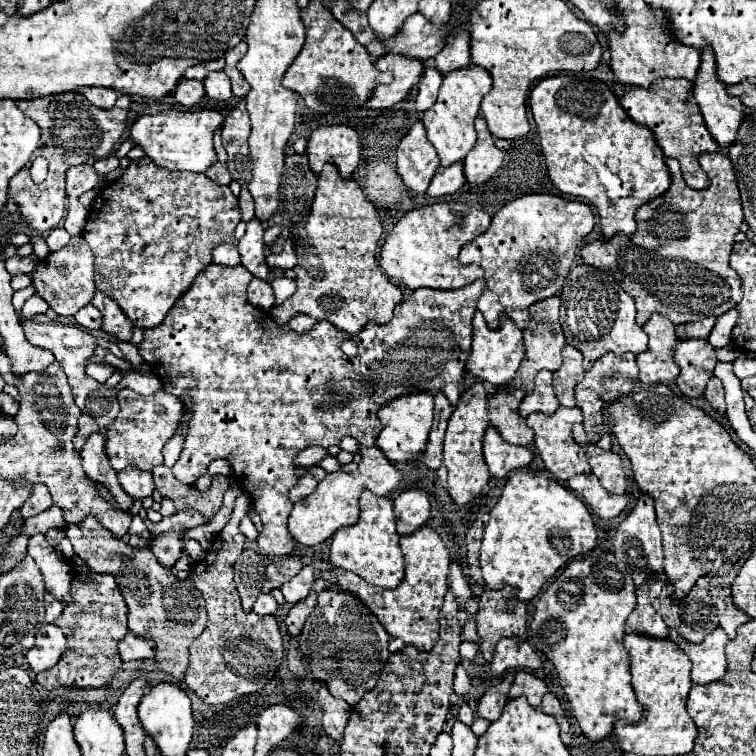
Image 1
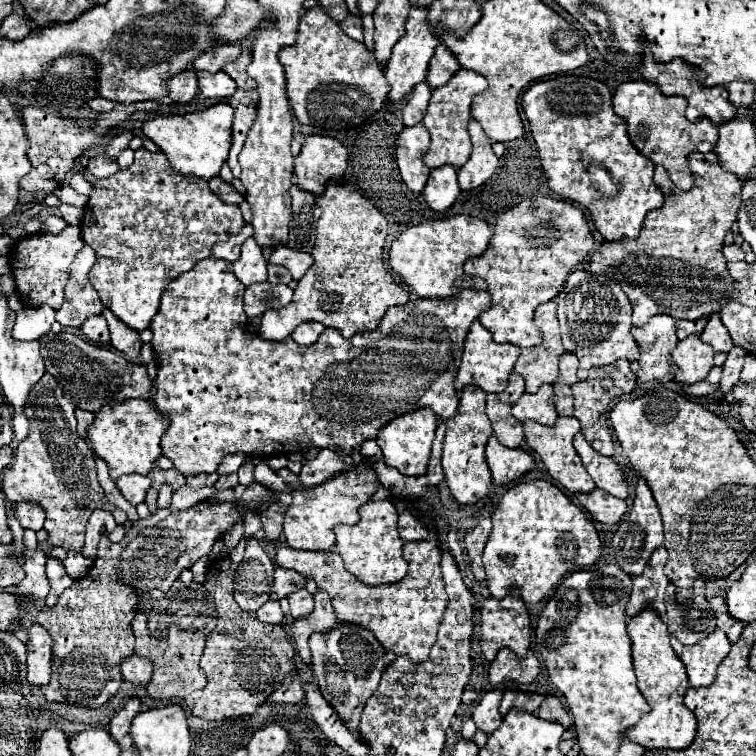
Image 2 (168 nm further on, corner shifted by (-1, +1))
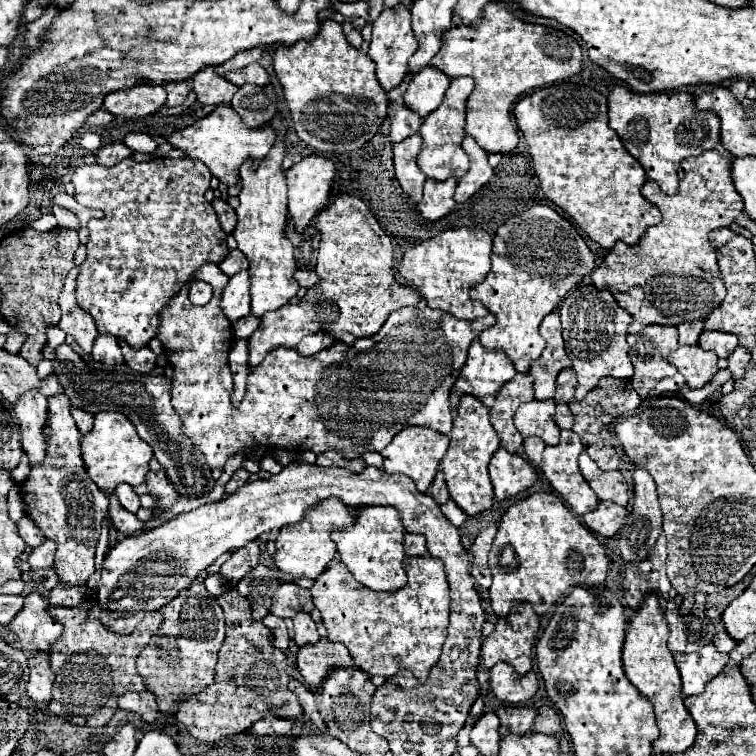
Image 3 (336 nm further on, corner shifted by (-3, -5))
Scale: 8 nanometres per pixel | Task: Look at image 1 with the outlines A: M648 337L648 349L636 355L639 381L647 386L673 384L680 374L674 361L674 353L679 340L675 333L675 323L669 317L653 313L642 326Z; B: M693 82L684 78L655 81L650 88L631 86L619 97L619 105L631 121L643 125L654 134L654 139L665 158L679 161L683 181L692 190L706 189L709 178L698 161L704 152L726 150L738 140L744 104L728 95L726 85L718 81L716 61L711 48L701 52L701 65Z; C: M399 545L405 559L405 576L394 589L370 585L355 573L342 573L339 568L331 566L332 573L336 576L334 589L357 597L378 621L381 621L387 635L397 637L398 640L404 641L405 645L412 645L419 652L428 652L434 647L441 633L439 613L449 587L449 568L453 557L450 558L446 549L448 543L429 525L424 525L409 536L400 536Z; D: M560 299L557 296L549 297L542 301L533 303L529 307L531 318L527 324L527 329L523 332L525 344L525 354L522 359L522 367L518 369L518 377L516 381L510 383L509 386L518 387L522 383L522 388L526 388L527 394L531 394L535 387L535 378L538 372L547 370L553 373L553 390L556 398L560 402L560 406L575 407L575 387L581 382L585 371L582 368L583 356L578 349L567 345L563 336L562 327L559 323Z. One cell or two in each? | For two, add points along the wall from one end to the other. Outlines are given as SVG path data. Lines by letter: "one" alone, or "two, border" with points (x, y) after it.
A: one
B: two, border (693, 82), (690, 92), (701, 112), (709, 135), (720, 148)
C: one
D: two, border (566, 344), (560, 352), (561, 364), (553, 374)

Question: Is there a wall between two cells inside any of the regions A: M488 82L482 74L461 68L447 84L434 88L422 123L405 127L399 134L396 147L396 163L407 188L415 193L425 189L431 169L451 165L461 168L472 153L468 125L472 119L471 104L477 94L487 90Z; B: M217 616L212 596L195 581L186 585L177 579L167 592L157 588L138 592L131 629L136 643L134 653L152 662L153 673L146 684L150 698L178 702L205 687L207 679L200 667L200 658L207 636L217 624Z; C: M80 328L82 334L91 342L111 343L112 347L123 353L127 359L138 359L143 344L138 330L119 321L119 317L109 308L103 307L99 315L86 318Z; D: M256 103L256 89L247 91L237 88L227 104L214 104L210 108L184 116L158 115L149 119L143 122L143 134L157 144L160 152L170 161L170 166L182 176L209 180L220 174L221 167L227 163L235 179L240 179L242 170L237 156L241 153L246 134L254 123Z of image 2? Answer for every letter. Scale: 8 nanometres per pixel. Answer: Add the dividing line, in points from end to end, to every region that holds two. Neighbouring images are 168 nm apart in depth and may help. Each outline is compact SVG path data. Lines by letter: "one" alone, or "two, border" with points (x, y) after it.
A: two, border (423, 123), (428, 131), (429, 146), (422, 156), (422, 161), (430, 169)
B: one
C: two, border (102, 313), (106, 321), (110, 342)
D: two, border (228, 103), (232, 108), (233, 116), (231, 121), (231, 142), (226, 162)

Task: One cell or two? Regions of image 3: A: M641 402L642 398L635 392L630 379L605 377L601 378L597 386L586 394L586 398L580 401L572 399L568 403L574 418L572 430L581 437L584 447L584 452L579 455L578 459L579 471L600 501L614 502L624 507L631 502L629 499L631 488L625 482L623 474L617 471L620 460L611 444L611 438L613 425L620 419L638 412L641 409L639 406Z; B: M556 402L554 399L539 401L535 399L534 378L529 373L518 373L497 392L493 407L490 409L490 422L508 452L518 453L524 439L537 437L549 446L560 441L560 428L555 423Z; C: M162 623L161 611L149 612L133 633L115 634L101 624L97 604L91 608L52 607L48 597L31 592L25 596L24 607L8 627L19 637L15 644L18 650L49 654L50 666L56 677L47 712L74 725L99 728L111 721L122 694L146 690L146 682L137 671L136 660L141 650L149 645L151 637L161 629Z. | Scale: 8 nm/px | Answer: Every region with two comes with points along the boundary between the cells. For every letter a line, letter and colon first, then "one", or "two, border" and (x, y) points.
A: two, border (584, 450), (602, 469), (616, 471)
B: two, border (534, 399), (521, 403), (513, 415), (514, 426), (524, 438)
C: two, border (52, 607), (48, 611), (63, 629), (50, 648), (49, 653)

